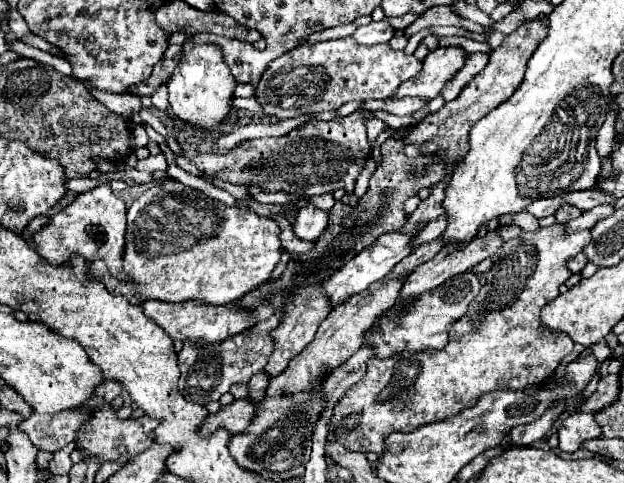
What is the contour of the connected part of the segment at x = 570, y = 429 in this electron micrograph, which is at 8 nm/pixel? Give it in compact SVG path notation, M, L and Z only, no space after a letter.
M572 412L568 418L562 420L558 430L560 450L568 454L576 452L582 442L600 438L600 436L602 436L602 430L598 428L594 414L588 414L588 412Z

